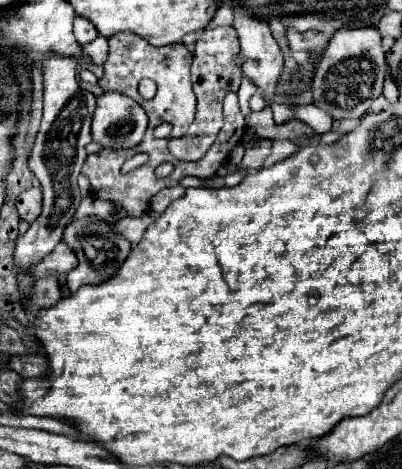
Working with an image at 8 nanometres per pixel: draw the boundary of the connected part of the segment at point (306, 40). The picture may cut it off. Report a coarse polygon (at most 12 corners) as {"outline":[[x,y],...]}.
{"outline":[[287,28],[291,50],[323,50],[327,38],[315,30]]}

